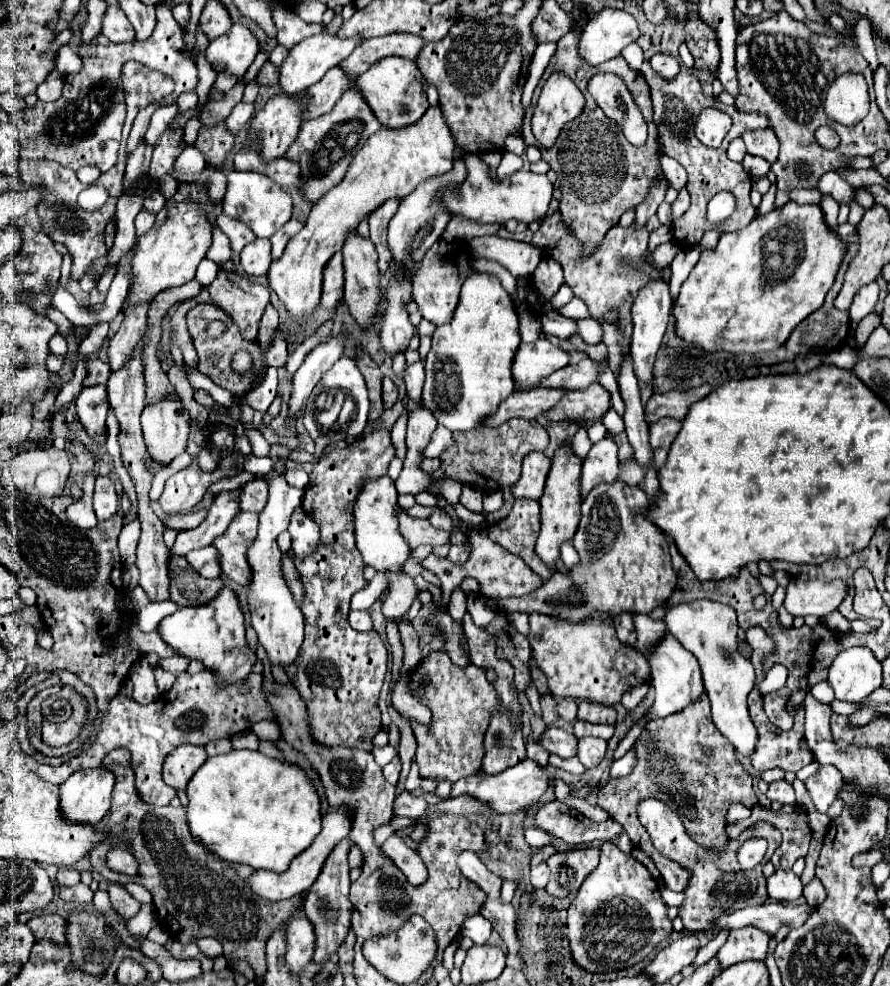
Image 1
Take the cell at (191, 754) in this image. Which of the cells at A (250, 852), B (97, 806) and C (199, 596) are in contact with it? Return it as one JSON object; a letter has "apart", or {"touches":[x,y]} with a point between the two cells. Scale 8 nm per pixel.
{"A":{"touches":[194,772]},"B":"apart","C":"apart"}

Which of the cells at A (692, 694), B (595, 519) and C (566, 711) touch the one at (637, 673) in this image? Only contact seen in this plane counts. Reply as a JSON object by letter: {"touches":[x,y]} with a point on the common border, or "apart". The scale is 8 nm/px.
{"A":{"touches":[649,670]},"B":{"touches":[570,621]},"C":{"touches":[569,698]}}

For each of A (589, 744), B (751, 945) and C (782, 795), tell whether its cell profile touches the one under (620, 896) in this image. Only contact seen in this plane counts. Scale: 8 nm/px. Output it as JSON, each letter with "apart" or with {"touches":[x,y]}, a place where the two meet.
{"A":"apart","B":"apart","C":"apart"}

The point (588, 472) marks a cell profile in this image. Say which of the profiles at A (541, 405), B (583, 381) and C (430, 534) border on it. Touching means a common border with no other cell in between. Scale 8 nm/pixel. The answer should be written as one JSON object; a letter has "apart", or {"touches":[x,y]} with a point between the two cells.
{"A":"apart","B":"apart","C":"apart"}

